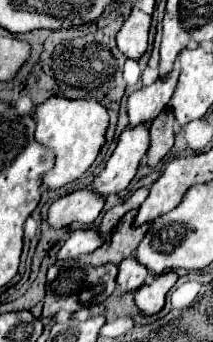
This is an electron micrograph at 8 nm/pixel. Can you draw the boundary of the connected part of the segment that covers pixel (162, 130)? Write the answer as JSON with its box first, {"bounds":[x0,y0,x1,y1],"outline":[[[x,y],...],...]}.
{"bounds":[147,108,177,166],"outline":[[[165,108],[157,116],[157,120],[153,120],[153,124],[151,124],[151,146],[147,152],[147,164],[149,166],[157,166],[165,158],[165,154],[173,148],[175,124],[177,124],[177,118],[173,116],[173,112],[169,108]]]}

